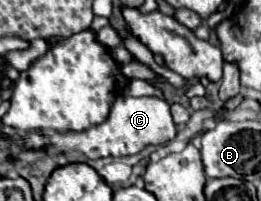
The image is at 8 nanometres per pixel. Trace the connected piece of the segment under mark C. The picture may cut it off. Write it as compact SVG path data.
M117 96L109 116L105 118L103 124L97 124L85 132L25 132L23 136L17 136L17 140L27 140L31 148L41 148L43 140L51 140L59 152L73 152L79 150L87 154L89 158L101 158L101 156L129 156L141 152L145 146L161 146L171 142L177 136L177 126L173 122L169 104L159 98L127 98L127 96Z

